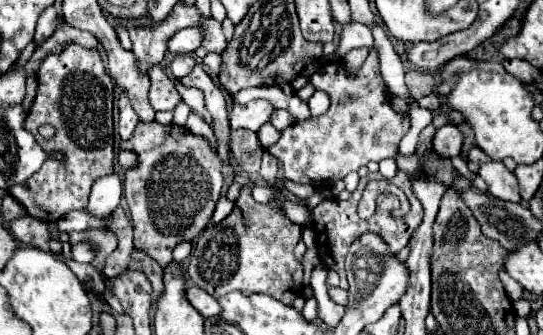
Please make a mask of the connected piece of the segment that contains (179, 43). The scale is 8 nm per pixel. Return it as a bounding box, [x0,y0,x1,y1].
[168,27,202,55]

